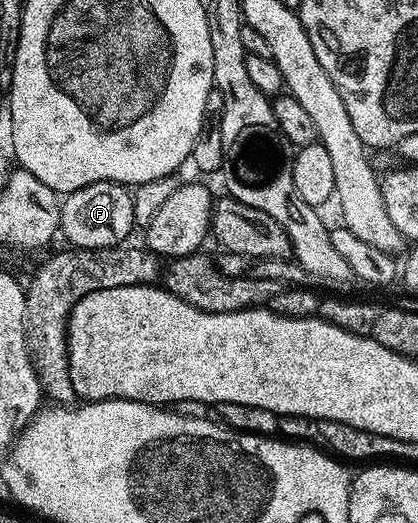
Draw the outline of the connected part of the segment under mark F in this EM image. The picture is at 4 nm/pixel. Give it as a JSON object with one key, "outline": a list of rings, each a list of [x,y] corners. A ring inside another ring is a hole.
{"outline":[[[93,183],[79,191],[71,191],[61,200],[61,238],[66,238],[71,248],[100,249],[125,244],[130,231],[135,230],[132,217],[133,194],[120,183]]]}

